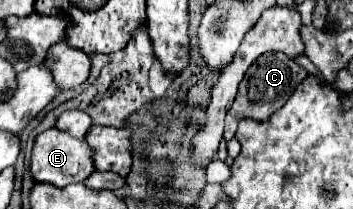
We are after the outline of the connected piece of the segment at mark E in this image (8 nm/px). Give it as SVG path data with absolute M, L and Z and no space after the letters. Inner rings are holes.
M51 128L51 130L47 130L47 132L43 132L35 138L35 144L33 144L33 150L31 150L29 172L35 178L35 182L55 184L59 188L73 184L73 182L83 182L93 172L91 148L83 140L71 138L67 132Z

